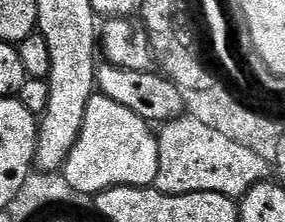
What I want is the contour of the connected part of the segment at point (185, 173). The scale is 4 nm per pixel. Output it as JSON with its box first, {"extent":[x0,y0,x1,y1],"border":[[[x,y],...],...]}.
{"extent":[154,116,268,200],"border":[[[180,116],[172,122],[162,123],[157,137],[159,155],[154,189],[162,194],[213,192],[239,200],[249,188],[268,177],[268,159],[257,156],[257,152],[245,148],[232,138],[221,136],[221,132],[213,132],[213,128],[202,126],[190,116]]]}

